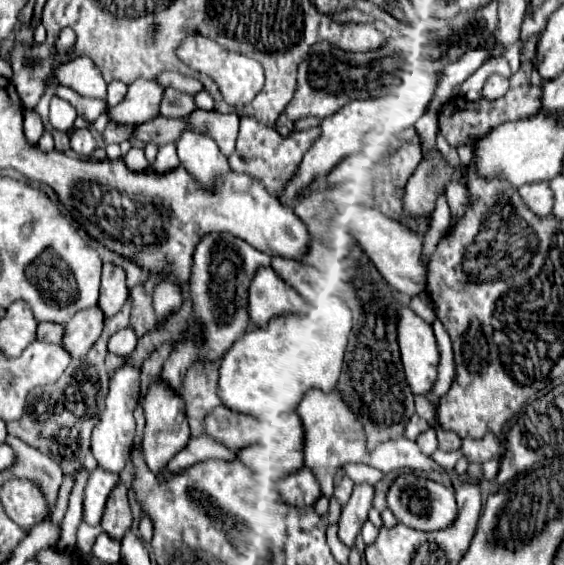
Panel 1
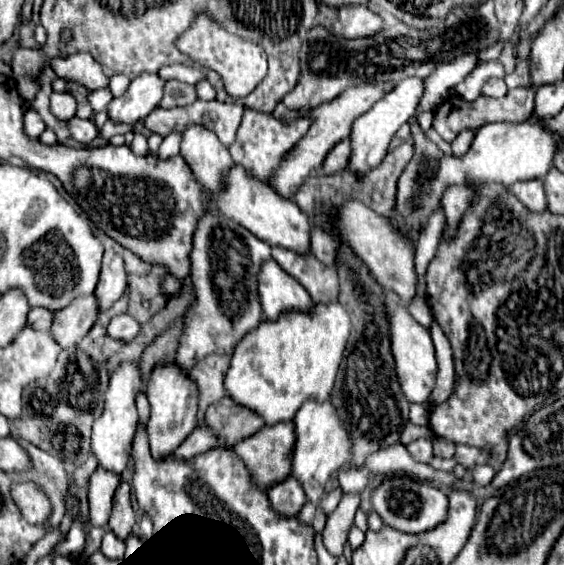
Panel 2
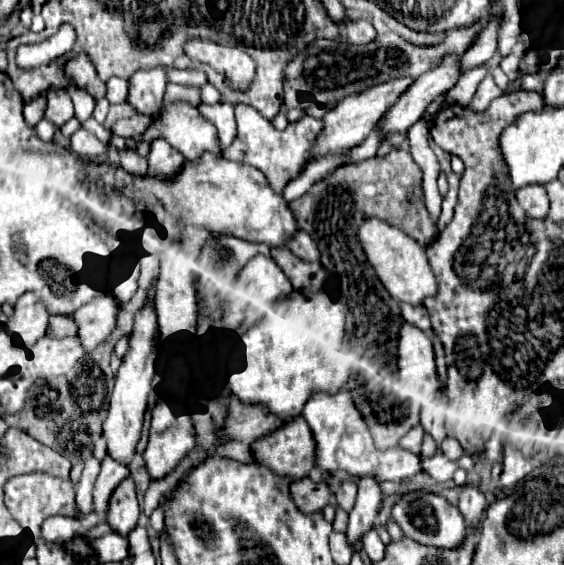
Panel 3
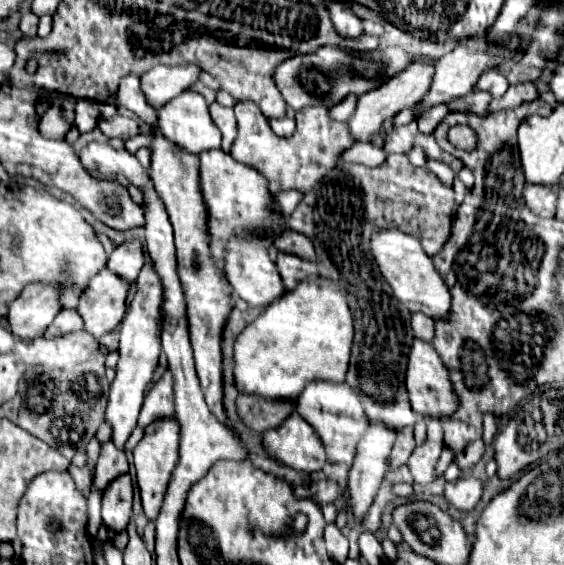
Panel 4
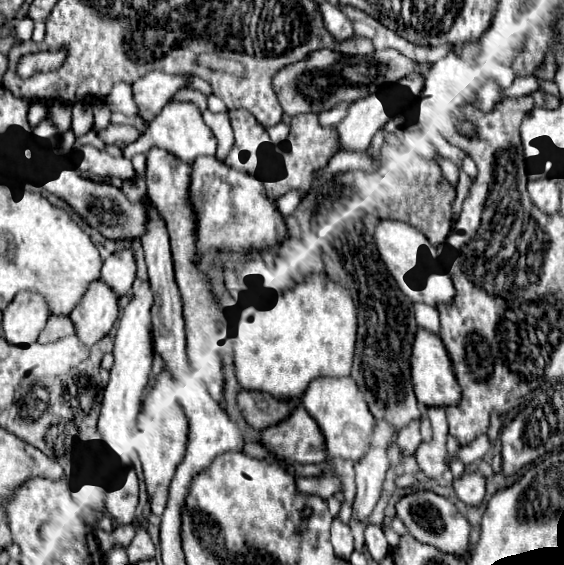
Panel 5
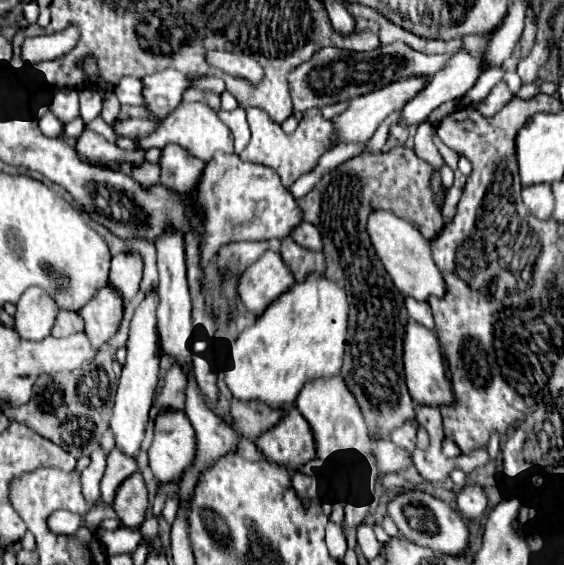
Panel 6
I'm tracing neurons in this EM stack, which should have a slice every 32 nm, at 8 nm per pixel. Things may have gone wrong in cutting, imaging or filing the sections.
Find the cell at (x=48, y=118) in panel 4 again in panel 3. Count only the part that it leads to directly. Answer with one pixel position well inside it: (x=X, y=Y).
(x=45, y=130)

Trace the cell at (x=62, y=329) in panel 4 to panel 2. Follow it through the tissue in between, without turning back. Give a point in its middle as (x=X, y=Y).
(x=39, y=319)

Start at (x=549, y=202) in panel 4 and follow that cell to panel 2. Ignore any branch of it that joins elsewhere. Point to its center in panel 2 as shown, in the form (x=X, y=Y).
(x=532, y=192)

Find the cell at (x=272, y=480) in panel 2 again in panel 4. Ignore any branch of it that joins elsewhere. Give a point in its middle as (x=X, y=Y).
(x=295, y=445)

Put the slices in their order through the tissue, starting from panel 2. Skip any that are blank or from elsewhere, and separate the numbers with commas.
2, 1, 3, 6, 5, 4

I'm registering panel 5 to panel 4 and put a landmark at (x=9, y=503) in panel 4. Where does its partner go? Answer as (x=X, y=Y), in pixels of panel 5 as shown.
(x=4, y=509)

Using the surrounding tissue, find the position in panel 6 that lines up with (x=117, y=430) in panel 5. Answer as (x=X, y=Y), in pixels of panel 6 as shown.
(x=130, y=425)

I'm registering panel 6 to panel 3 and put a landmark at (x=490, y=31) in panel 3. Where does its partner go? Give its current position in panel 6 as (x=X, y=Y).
(x=507, y=34)

